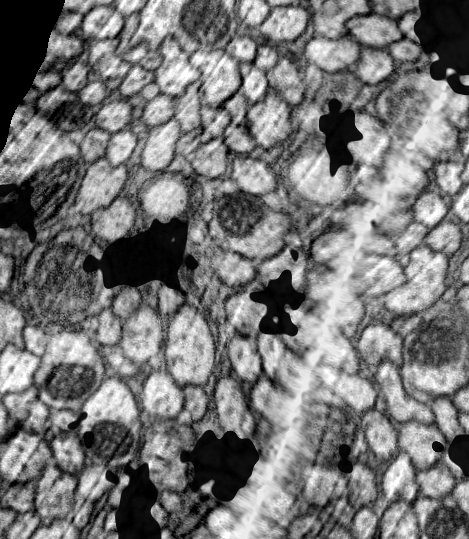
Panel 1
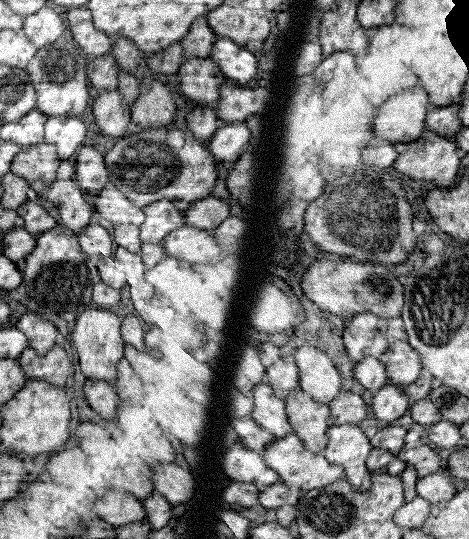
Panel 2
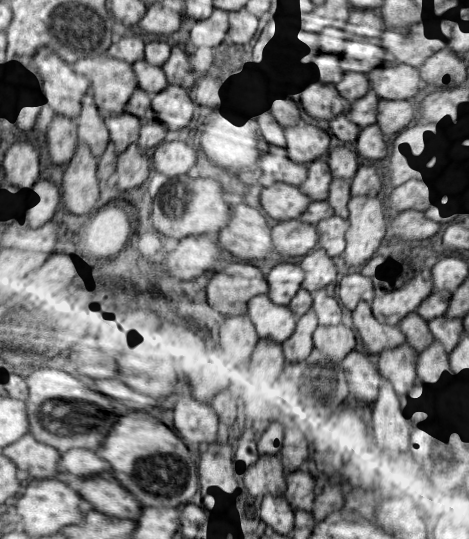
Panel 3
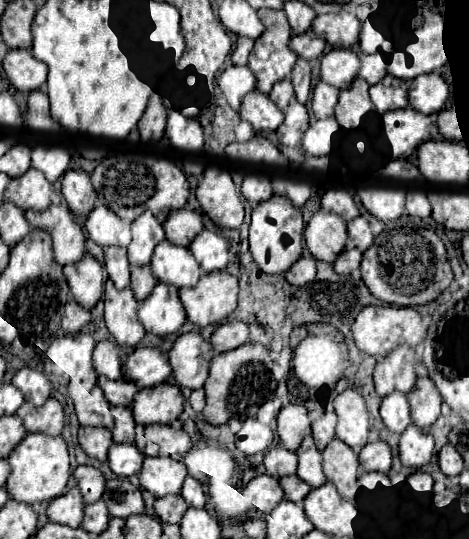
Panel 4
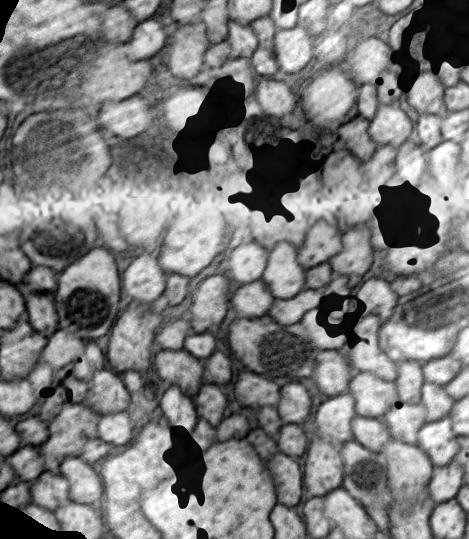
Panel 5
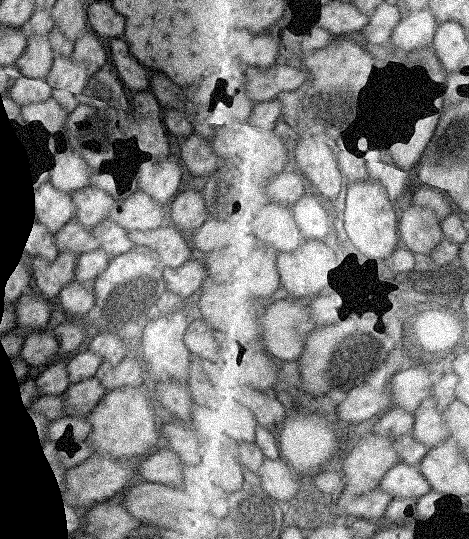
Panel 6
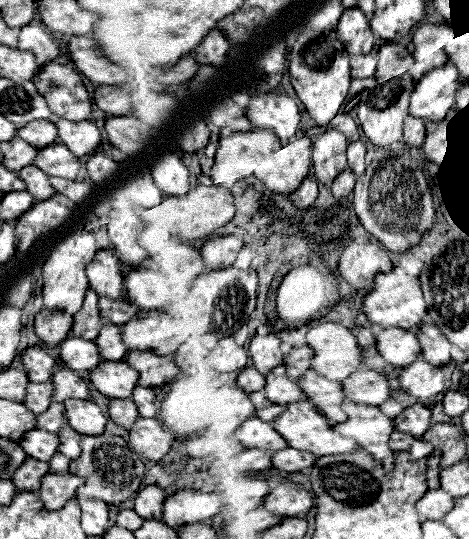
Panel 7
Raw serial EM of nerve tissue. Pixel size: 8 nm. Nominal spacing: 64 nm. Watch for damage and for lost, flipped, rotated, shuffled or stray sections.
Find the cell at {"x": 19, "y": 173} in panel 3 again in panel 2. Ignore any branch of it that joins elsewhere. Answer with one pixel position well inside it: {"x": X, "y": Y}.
{"x": 391, "y": 405}

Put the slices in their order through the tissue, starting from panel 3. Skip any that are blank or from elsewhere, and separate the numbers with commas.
3, 5, 1, 7, 6, 4, 2

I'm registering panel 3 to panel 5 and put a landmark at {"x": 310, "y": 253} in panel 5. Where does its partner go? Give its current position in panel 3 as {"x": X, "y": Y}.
{"x": 282, "y": 291}

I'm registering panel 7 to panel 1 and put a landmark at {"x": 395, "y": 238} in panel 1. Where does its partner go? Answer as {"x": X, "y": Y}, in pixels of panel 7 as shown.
{"x": 106, "y": 320}

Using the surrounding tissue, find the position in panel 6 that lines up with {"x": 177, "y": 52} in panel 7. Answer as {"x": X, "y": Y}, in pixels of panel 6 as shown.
{"x": 198, "y": 69}

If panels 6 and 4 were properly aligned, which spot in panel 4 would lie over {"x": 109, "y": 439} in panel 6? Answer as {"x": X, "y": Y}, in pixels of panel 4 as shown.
{"x": 27, "y": 482}

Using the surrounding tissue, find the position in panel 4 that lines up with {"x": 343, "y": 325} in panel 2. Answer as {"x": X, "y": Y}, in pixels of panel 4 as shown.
{"x": 375, "y": 367}

